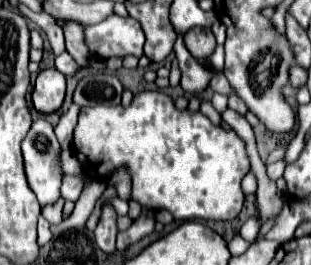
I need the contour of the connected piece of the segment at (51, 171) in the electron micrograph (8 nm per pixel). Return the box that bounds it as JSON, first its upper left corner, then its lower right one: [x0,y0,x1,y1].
[22,118,60,206]

